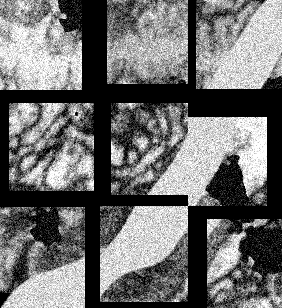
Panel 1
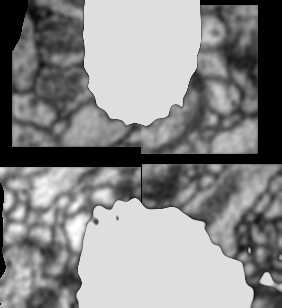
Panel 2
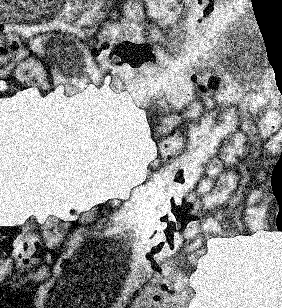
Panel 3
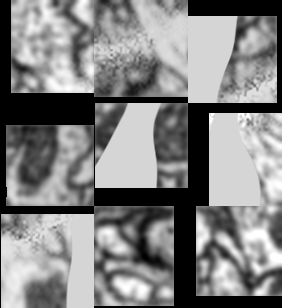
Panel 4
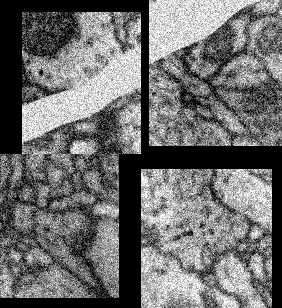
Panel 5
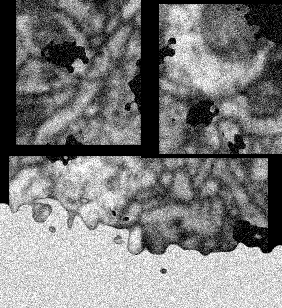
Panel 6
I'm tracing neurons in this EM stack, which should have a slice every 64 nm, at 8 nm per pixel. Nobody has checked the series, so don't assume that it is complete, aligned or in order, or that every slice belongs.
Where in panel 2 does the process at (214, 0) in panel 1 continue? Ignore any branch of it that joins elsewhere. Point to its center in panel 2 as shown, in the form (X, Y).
(206, 31)

